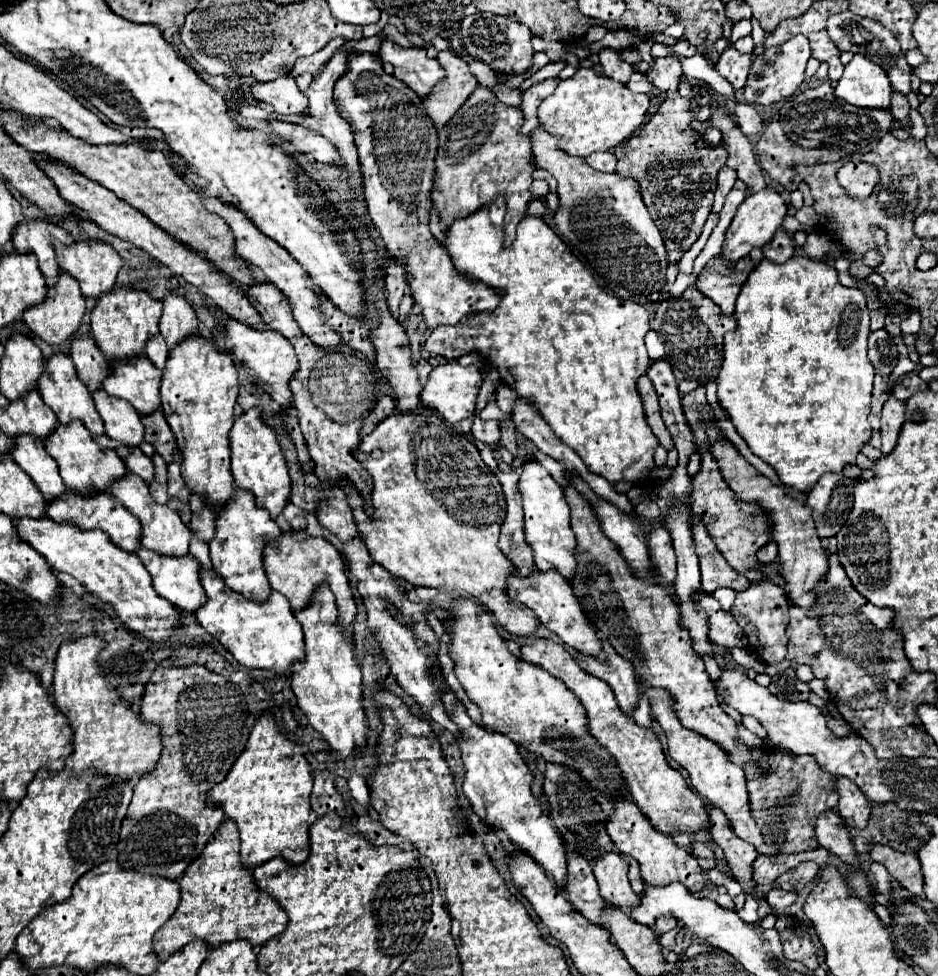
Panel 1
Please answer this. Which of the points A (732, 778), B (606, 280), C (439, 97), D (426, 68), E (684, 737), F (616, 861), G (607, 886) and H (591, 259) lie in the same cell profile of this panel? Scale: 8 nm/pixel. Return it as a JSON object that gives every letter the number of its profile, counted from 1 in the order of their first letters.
{"A":1,"B":2,"C":3,"D":4,"E":1,"F":5,"G":5,"H":2}

